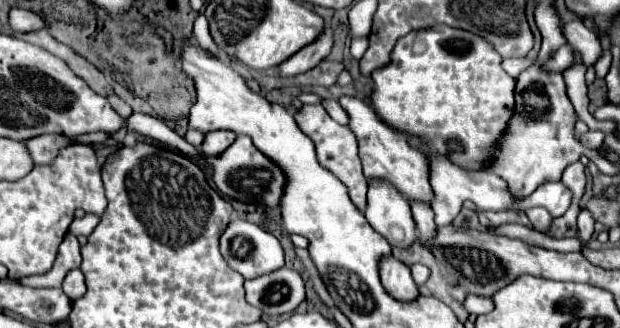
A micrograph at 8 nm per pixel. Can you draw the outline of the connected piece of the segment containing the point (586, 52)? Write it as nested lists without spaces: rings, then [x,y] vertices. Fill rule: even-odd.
[[[571,20],[563,24],[563,36],[567,40],[569,46],[573,46],[579,54],[581,54],[581,62],[583,66],[593,66],[599,60],[601,44],[597,40],[597,36],[585,28],[585,24],[581,20]]]

